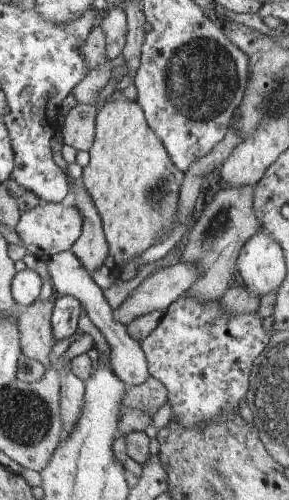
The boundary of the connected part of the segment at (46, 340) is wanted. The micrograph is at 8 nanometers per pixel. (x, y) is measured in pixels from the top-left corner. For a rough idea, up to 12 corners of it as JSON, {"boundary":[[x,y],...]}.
{"boundary":[[54,298],[36,299],[17,320],[24,356],[47,369],[56,340]]}

